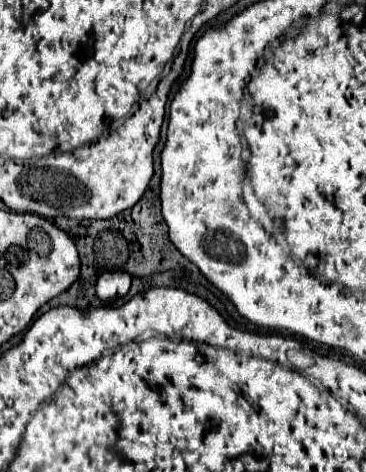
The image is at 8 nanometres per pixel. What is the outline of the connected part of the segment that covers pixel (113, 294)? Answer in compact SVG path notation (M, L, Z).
M111 270L111 272L103 272L99 278L97 278L97 296L111 304L113 300L119 300L123 298L127 292L129 292L129 286L131 286L131 274L129 272L121 272L121 270Z

